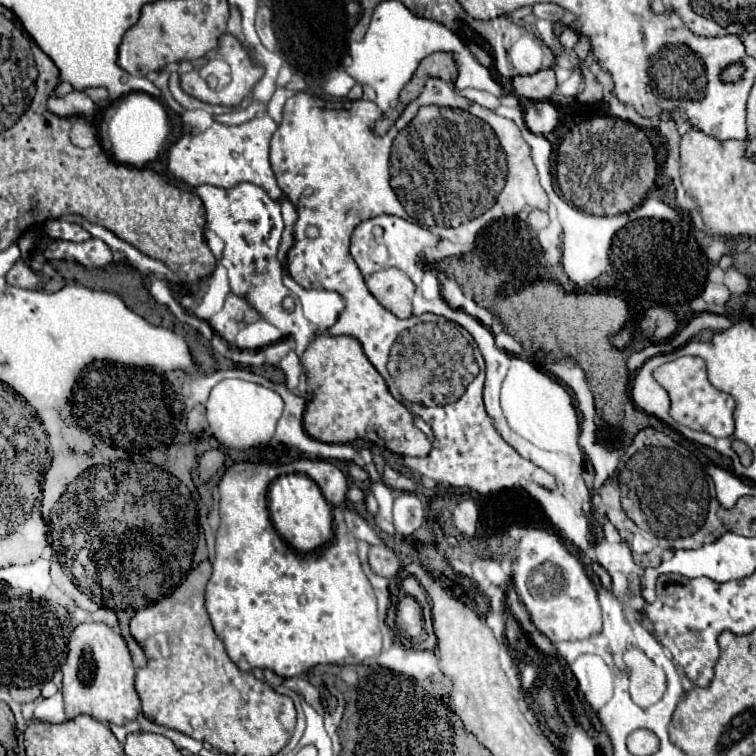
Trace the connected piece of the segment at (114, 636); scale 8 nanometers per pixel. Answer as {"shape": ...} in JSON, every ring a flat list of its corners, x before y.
{"shape":[[97,622,79,624,73,630,69,642,69,656,61,670,67,720,79,714,87,714,95,720,123,726,137,718,141,700,133,686,135,666,131,664,131,656,123,636,111,630,107,624]]}

